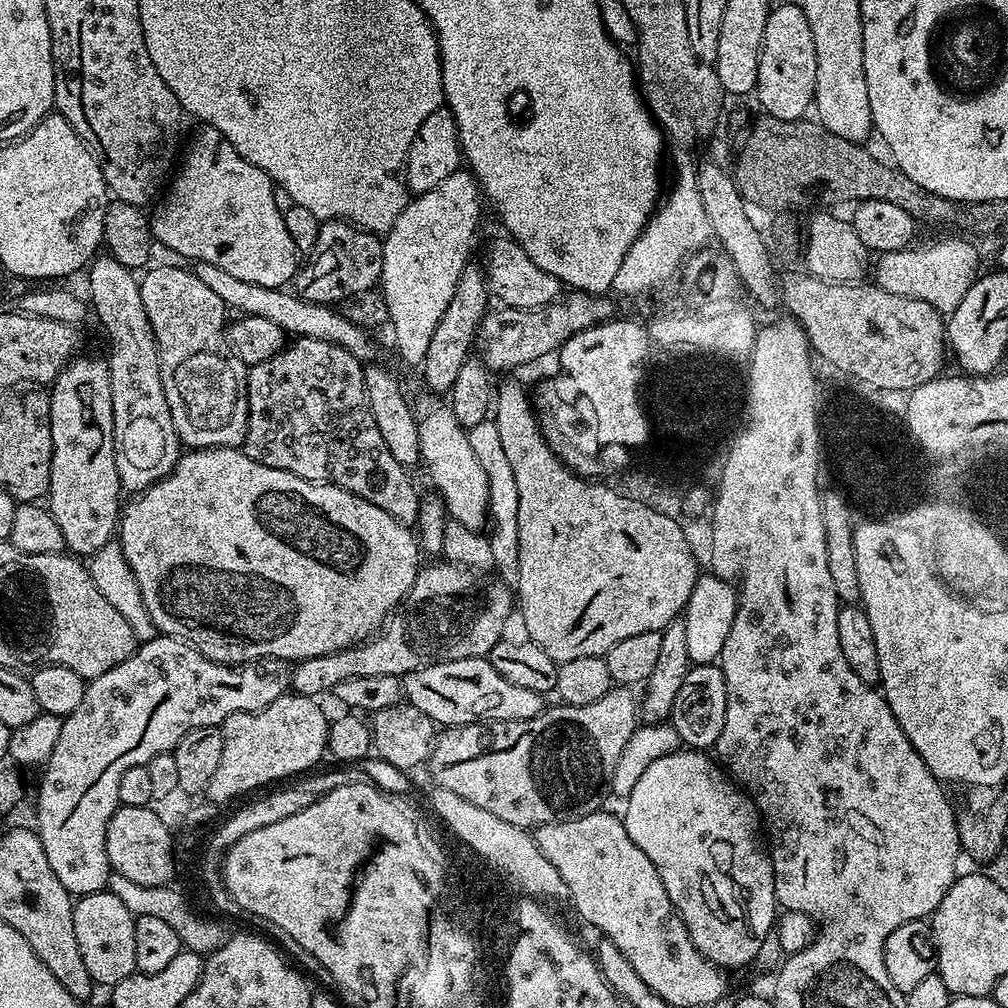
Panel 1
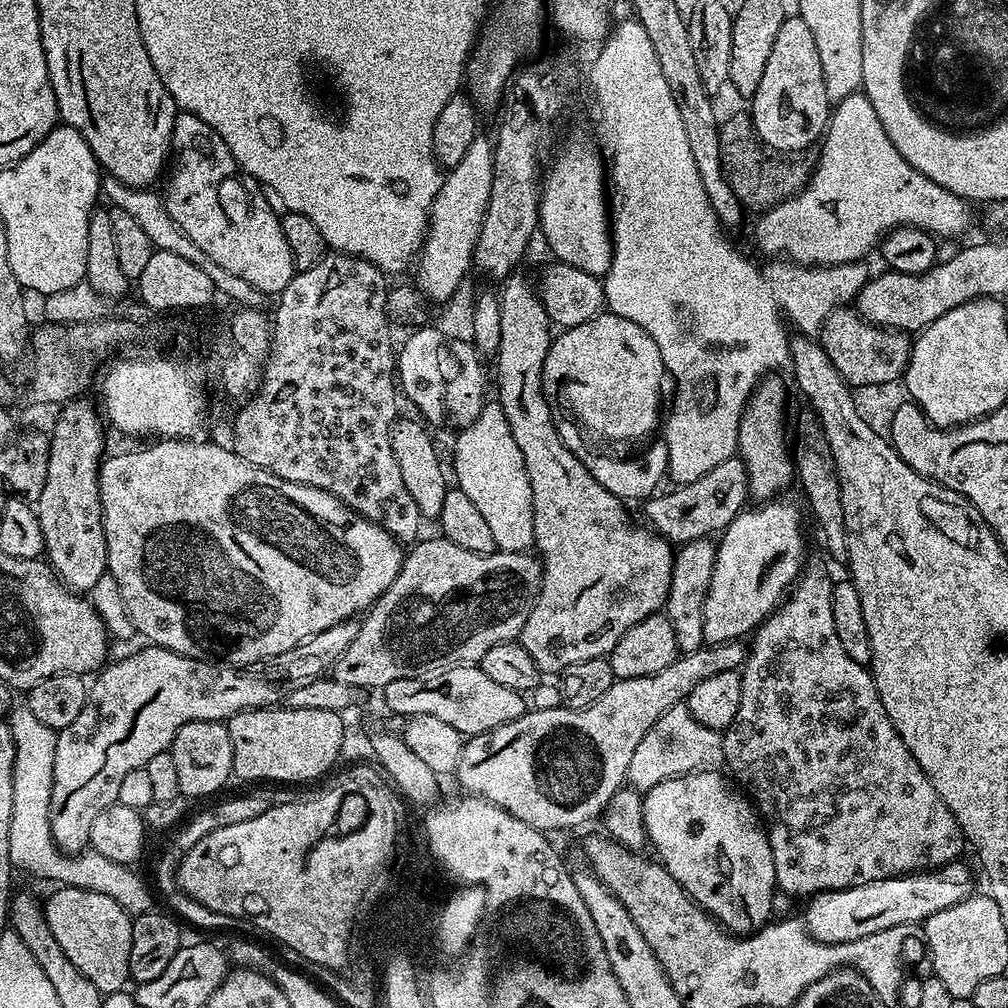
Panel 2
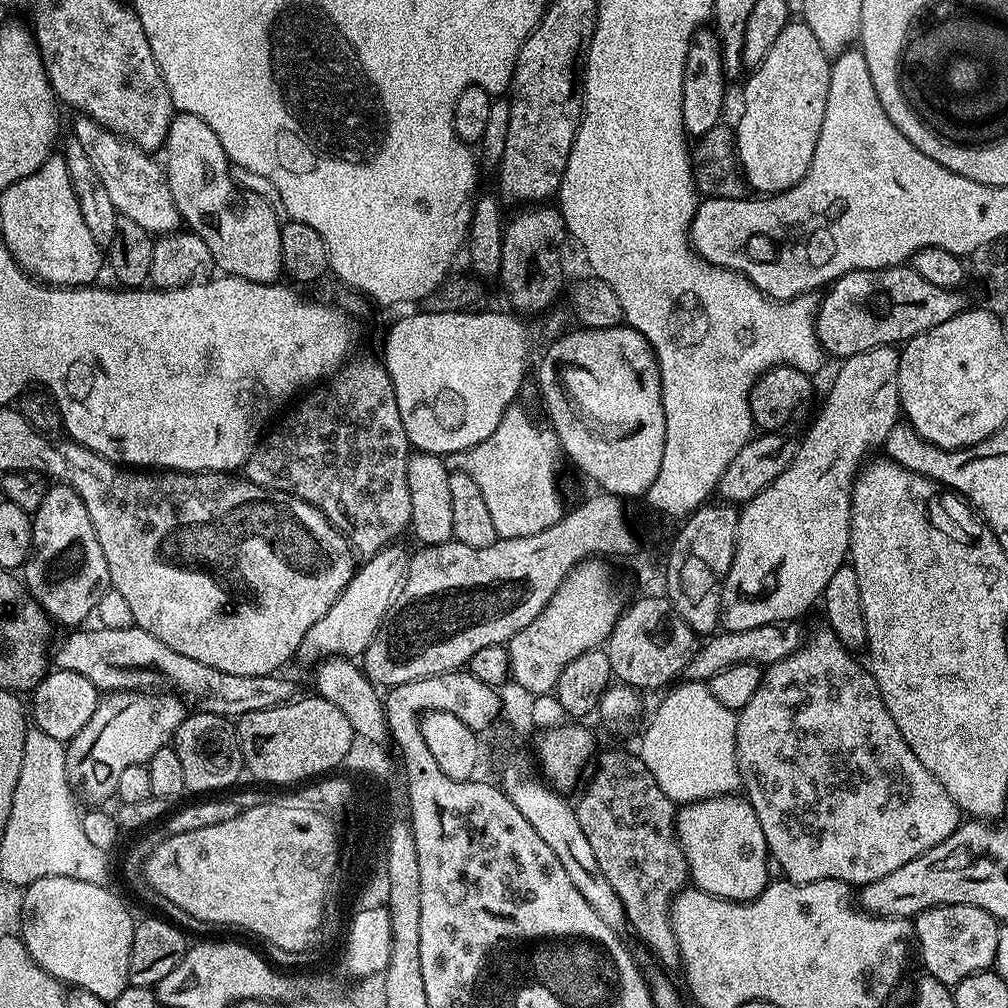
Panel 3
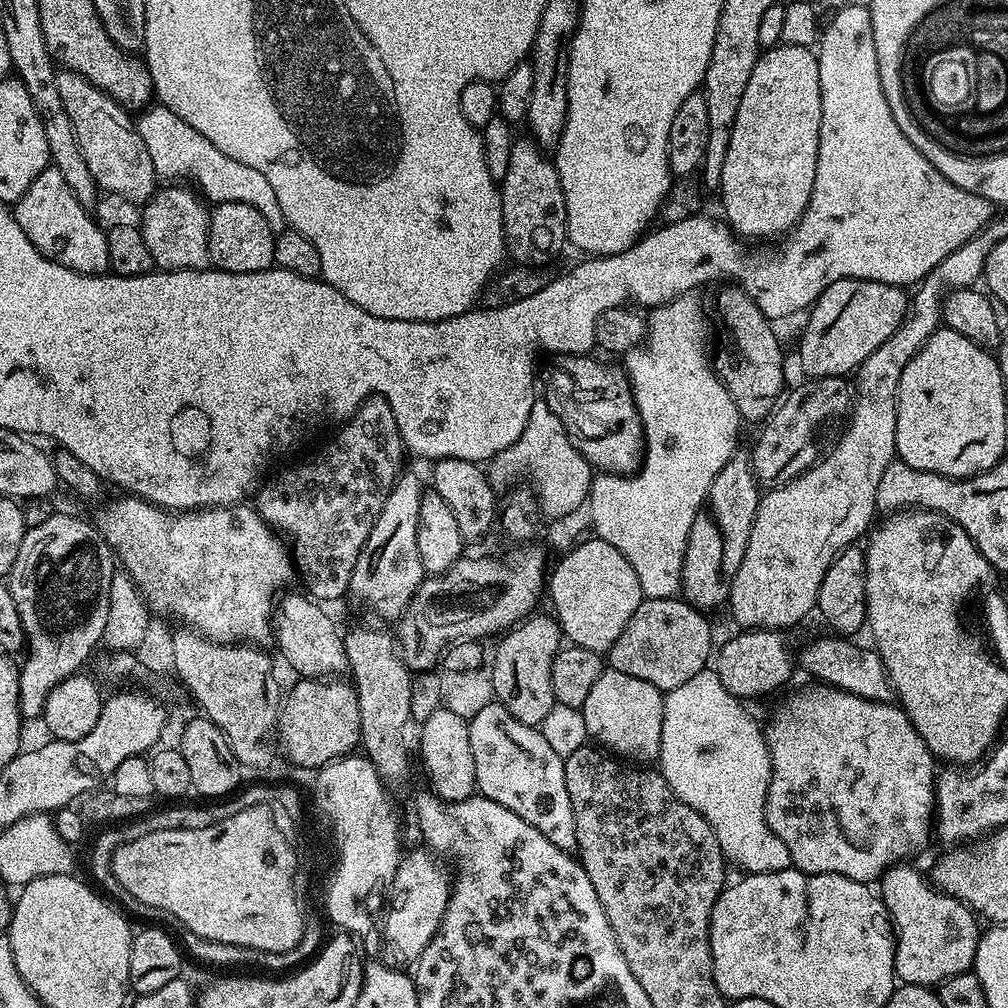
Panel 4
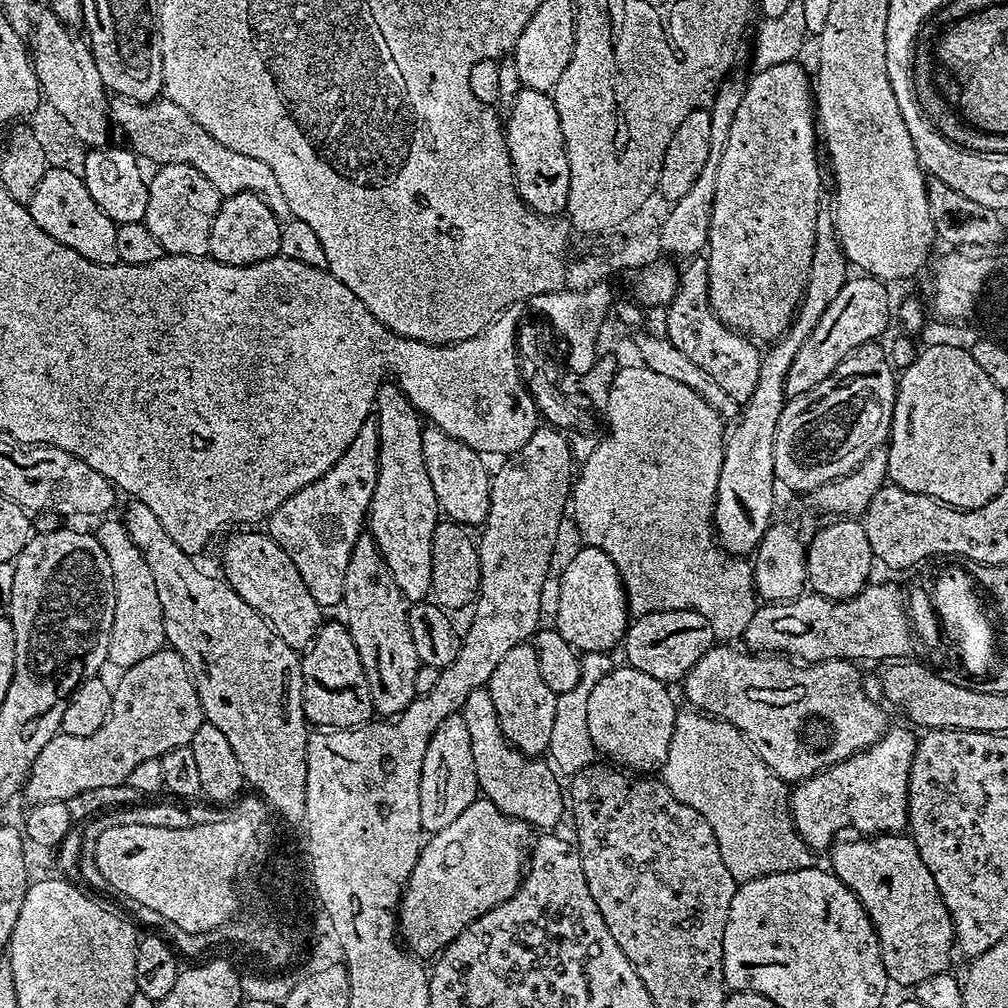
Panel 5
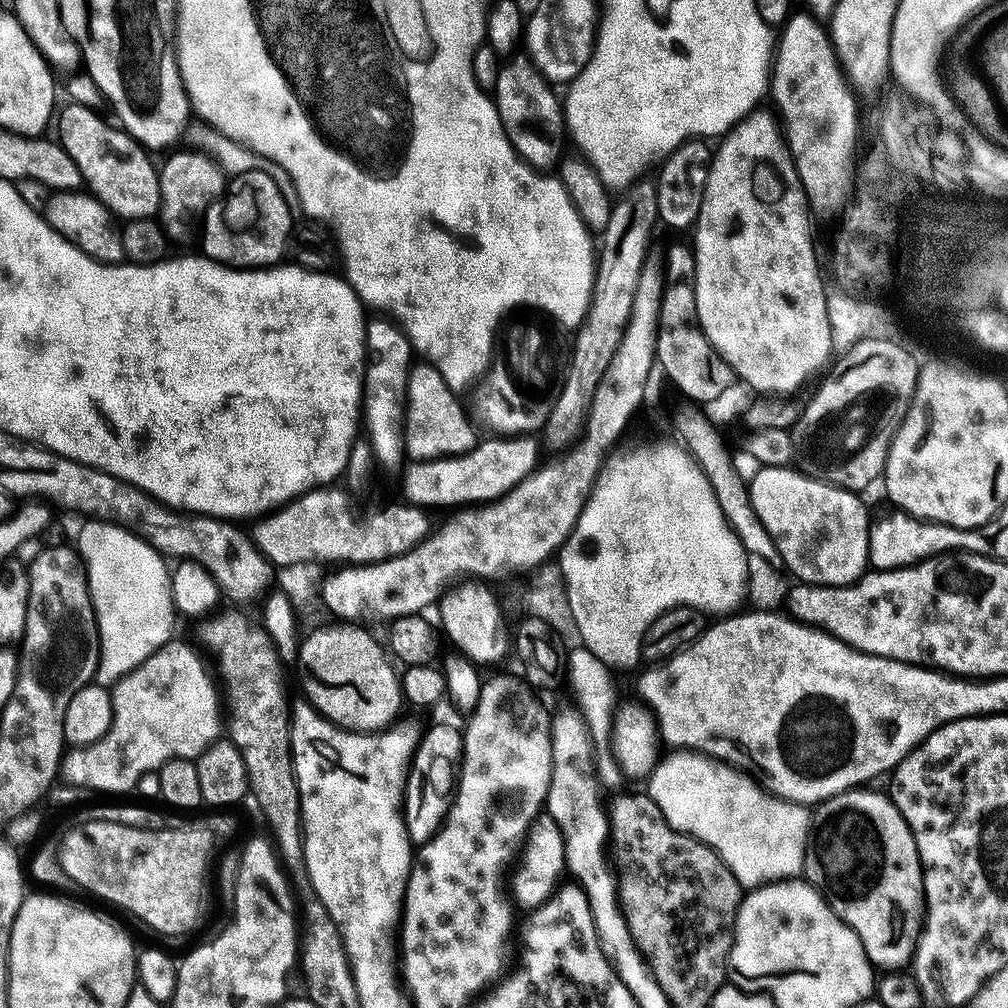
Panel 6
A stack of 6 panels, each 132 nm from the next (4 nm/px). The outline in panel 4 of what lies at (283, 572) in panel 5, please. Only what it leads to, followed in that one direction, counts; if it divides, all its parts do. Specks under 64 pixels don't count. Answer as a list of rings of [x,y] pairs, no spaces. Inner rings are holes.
[[[289,591],[289,596],[281,595],[274,604],[274,644],[280,647],[284,660],[300,678],[332,678],[348,672],[348,655],[344,649],[344,636],[336,629],[336,624],[323,612],[321,605],[307,595]]]

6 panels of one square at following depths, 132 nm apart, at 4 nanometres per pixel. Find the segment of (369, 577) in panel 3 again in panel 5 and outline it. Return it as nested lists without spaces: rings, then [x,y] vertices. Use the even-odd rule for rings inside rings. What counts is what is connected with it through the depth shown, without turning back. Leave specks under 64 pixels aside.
[[[385,382],[377,390],[374,420],[380,435],[380,469],[372,499],[370,534],[376,539],[376,549],[382,554],[404,599],[420,602],[432,591],[432,539],[436,525],[442,519],[440,503],[438,498],[434,498],[434,485],[430,483],[430,474],[426,474],[426,462],[422,458],[422,434],[425,425],[410,398],[406,398],[406,394],[396,382]]]

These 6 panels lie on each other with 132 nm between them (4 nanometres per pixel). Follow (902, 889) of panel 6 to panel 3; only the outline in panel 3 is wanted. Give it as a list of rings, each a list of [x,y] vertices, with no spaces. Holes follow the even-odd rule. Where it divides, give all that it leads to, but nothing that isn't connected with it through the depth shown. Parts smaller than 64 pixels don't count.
[[[947,904],[941,908],[927,908],[914,920],[914,940],[920,943],[920,960],[924,963],[923,971],[938,978],[938,982],[954,986],[975,972],[987,972],[995,965],[998,954],[1000,924],[996,917],[986,910],[969,904]]]

